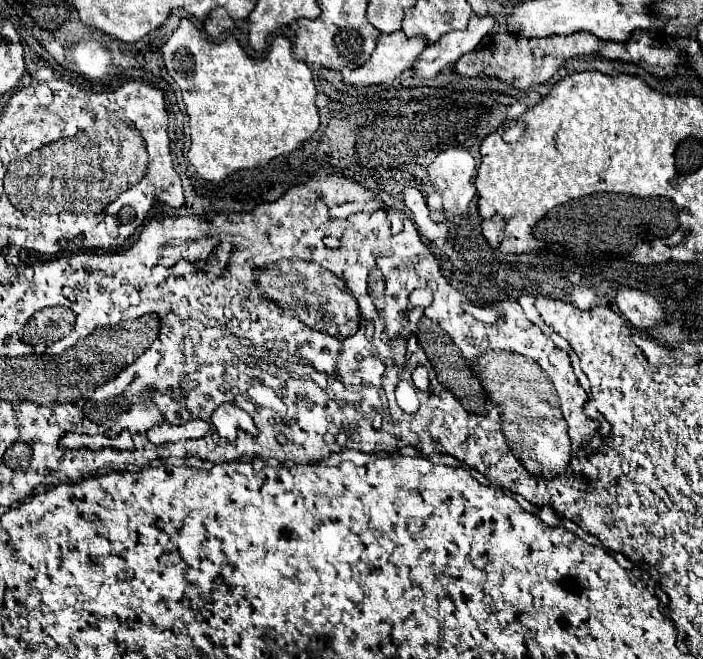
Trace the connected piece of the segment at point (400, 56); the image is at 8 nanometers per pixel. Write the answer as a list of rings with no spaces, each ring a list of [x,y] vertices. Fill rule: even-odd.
[[[403,31],[381,35],[371,59],[359,69],[343,69],[341,79],[353,85],[379,85],[393,81],[415,63],[417,55],[425,47],[427,41],[419,41],[419,37],[407,37]]]

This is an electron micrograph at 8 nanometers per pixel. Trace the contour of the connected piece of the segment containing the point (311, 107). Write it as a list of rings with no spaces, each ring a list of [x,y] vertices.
[[[181,19],[179,27],[173,31],[171,39],[163,45],[161,51],[165,59],[165,69],[183,91],[191,129],[189,161],[203,179],[219,183],[223,177],[239,169],[265,165],[277,155],[295,151],[317,131],[319,115],[315,105],[317,89],[313,83],[313,75],[307,63],[293,59],[291,41],[285,35],[277,35],[273,39],[271,51],[263,59],[255,59],[247,55],[247,51],[233,35],[215,43],[209,41],[189,19]]]

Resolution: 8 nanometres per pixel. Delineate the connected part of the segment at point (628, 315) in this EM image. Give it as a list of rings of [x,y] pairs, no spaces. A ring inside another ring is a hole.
[[[619,287],[615,291],[615,305],[619,307],[621,315],[637,329],[647,329],[663,319],[663,307],[647,291]]]

